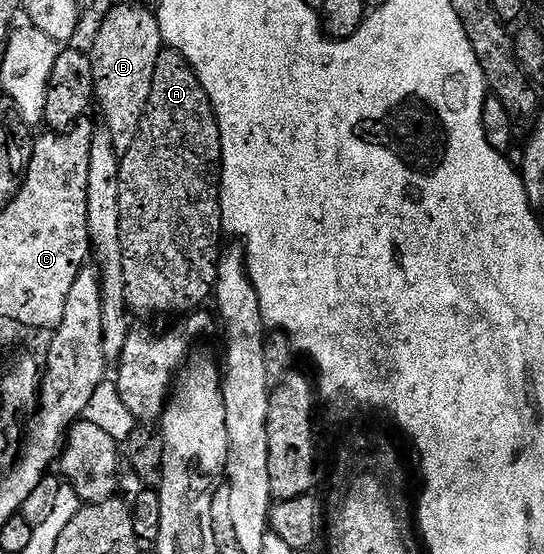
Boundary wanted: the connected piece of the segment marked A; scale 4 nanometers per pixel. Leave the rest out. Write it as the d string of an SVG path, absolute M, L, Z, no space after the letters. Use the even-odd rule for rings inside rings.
M165 50L158 54L158 66L154 66L154 86L150 90L150 102L146 106L146 114L142 118L142 126L138 130L138 138L130 150L120 156L120 241L122 242L122 270L126 286L126 302L129 313L140 316L176 316L191 314L213 299L218 278L218 266L222 255L220 236L224 223L220 217L220 167L222 162L222 142L216 115L212 109L206 90L202 90L202 82L194 74L194 70L182 58L182 54Z

